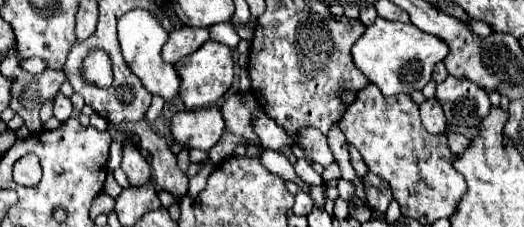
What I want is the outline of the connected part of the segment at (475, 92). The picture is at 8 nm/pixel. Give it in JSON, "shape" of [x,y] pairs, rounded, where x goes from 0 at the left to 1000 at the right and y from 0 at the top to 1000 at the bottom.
{"shape":[[[851,339],[832,374],[832,445],[840,445],[855,542],[863,551],[912,551],[935,489],[931,410],[893,348]]]}

